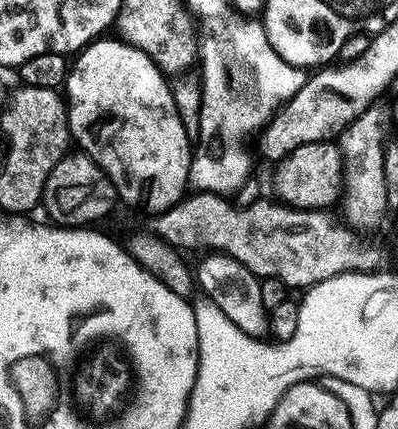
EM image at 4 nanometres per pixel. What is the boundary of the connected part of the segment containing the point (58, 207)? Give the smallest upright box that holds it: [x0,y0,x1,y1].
[41,152,116,228]

